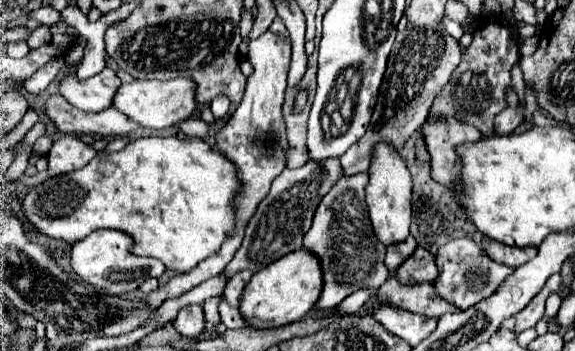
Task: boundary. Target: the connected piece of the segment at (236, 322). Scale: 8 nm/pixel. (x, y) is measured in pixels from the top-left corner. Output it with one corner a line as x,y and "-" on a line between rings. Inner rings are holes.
226,301
220,303
220,317
222,317
222,323
228,327
228,329
248,329
250,323
246,321
244,315
240,315
240,311
232,309

